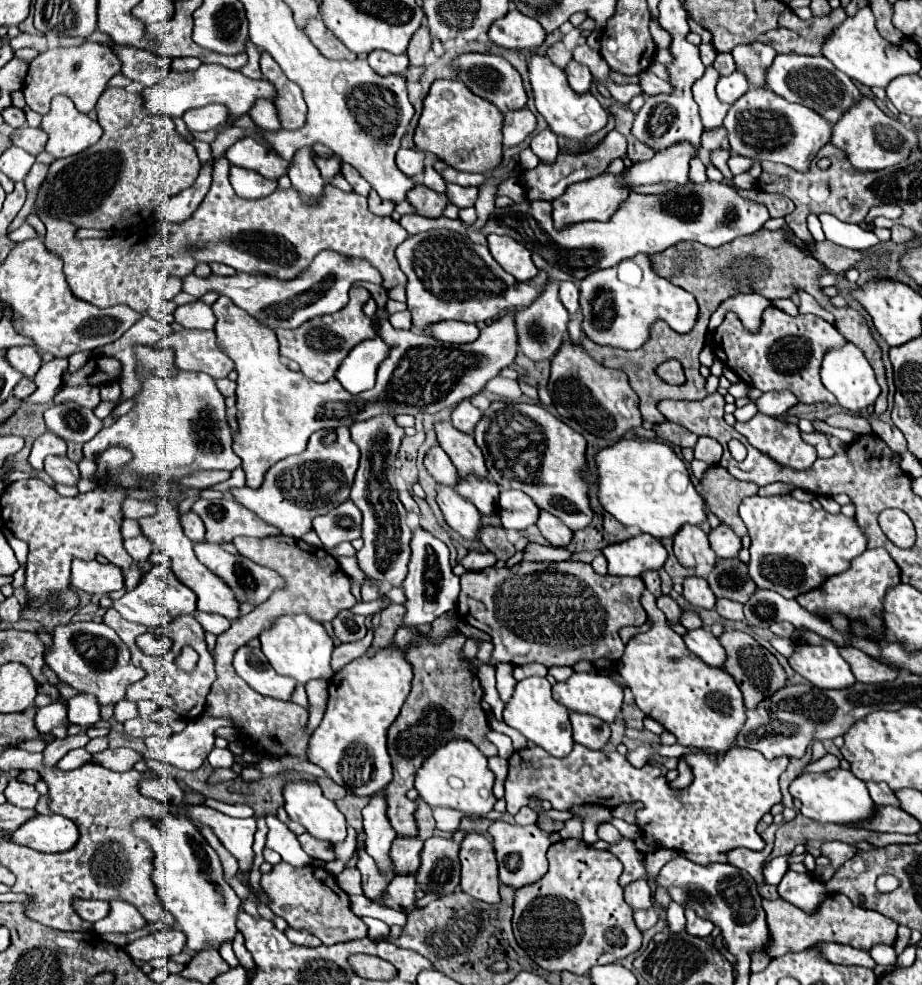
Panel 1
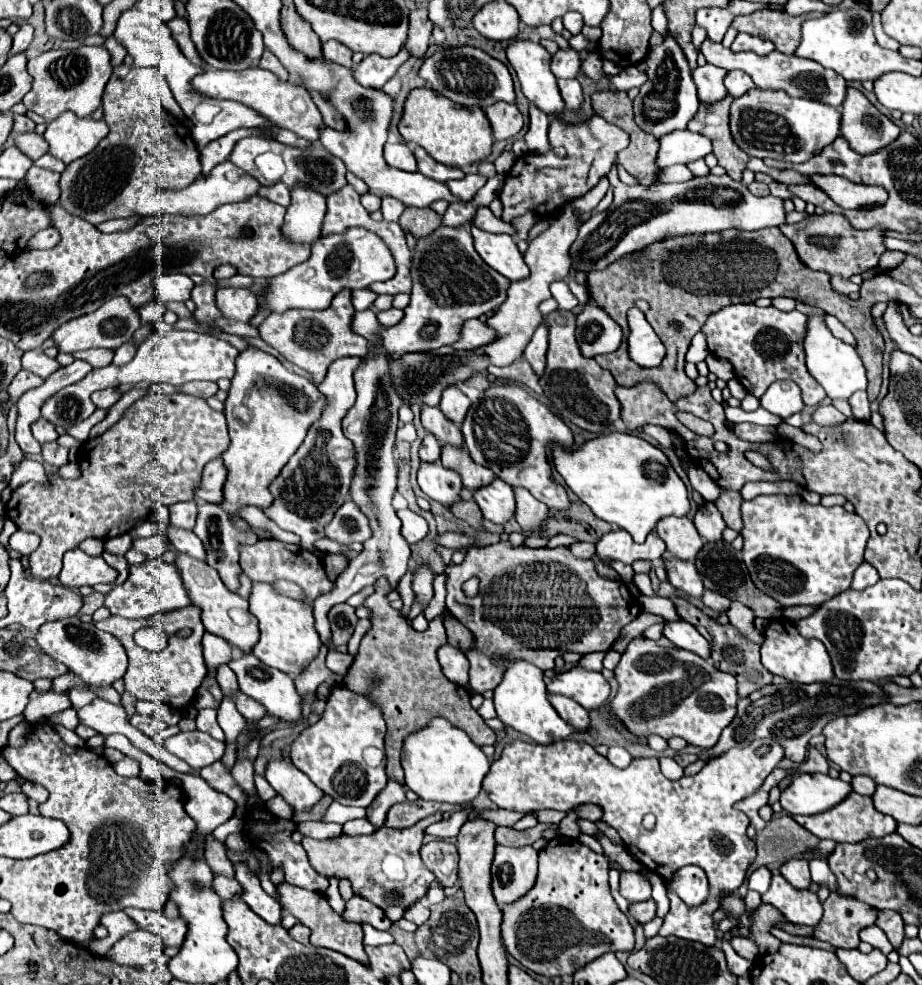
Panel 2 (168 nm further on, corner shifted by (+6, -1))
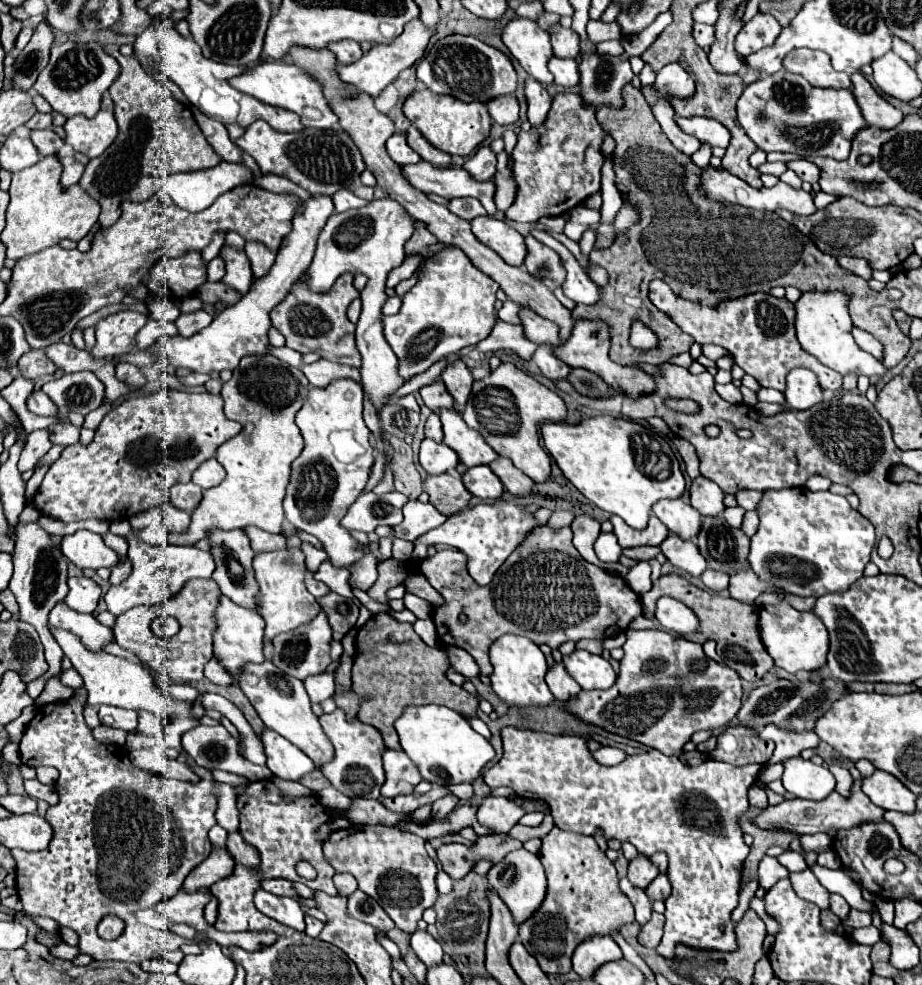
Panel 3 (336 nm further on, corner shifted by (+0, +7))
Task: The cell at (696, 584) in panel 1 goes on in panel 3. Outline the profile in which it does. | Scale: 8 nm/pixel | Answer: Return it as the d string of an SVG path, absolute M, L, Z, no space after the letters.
M670 534L662 544L660 544L662 554L676 566L682 568L686 572L690 572L692 576L700 576L706 570L706 560L702 558L702 554L698 552L696 544L690 540L682 540L674 534Z

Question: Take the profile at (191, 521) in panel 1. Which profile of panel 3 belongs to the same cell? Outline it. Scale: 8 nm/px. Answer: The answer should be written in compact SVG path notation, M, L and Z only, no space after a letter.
M194 482L188 484L174 484L170 488L170 502L180 508L186 510L188 514L192 514L192 510L198 506L198 500L202 500L202 488L196 486Z

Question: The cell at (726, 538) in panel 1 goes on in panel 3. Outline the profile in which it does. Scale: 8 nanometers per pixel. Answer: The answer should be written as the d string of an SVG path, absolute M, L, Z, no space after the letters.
M698 476L692 480L690 486L690 504L702 514L702 516L718 516L724 510L724 492L704 476Z

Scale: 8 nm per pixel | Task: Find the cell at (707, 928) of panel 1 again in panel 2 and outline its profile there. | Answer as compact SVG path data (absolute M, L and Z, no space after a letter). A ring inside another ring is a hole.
M512 740L502 756L490 764L490 772L486 774L482 788L488 794L488 798L504 810L514 810L514 812L528 812L528 810L564 810L568 816L560 822L560 830L564 836L578 838L580 828L576 824L576 814L572 808L580 804L598 804L604 810L602 820L608 822L612 828L618 830L620 838L628 846L628 850L642 862L648 870L656 872L662 878L672 876L676 868L682 868L686 864L696 864L706 870L708 880L712 882L712 896L698 908L688 908L678 896L670 894L670 912L664 918L664 924L660 928L660 936L678 936L694 942L702 942L712 946L716 942L716 930L714 930L714 920L712 912L718 908L716 896L720 892L730 892L738 890L738 886L744 882L746 870L756 858L756 842L746 836L746 828L750 824L750 818L736 810L734 804L752 796L754 792L760 790L764 784L766 776L776 768L776 764L784 758L784 750L778 744L770 746L768 754L756 754L756 744L752 742L748 748L736 748L736 752L728 752L728 756L712 758L706 762L706 766L694 774L694 776L684 776L676 782L668 780L662 776L658 758L636 758L628 768L616 768L606 756L598 754L590 744L586 742L576 742L576 740L560 740L560 744L554 744L552 748L538 746L534 742L522 742L522 740ZM646 812L652 812L656 816L656 826L654 830L646 830L642 826L642 818Z

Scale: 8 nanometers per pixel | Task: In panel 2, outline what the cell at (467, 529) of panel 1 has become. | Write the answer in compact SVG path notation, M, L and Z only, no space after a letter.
M422 462L418 470L418 484L428 498L434 498L444 508L452 508L454 504L462 502L460 476L456 476L452 470L446 470L440 462Z

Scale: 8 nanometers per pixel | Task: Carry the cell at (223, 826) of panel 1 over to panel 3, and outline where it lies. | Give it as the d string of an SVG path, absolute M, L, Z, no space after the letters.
M262 888L254 894L254 904L256 908L266 914L268 918L284 924L284 926L290 926L298 932L304 932L306 924L304 924L304 912L302 912L302 906L292 900L292 898L280 898L280 896L274 896L270 892L264 892Z

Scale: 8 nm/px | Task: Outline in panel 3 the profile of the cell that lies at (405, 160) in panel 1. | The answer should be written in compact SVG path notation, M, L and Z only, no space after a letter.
M394 134L390 136L390 140L386 142L386 148L388 148L388 154L394 162L398 164L416 164L420 162L422 158L406 144L406 136L404 134Z

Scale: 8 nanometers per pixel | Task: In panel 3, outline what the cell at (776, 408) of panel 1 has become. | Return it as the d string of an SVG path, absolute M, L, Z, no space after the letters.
M796 368L788 374L786 382L786 404L792 410L806 410L818 402L822 402L822 388L818 378L808 368Z

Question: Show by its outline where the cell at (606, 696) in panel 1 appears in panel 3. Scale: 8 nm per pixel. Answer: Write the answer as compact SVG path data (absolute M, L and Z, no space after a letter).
M574 650L572 654L566 654L564 666L568 674L582 686L582 690L594 690L594 688L606 690L616 680L616 672L612 670L610 662L586 650Z

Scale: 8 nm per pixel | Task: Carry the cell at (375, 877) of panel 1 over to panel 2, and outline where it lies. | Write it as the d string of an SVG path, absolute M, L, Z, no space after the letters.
M354 894L346 902L346 910L344 910L342 918L348 922L358 922L358 924L368 922L378 930L388 930L392 926L392 922L388 922L388 916L384 914L384 910L380 910L376 904L370 904L360 894Z

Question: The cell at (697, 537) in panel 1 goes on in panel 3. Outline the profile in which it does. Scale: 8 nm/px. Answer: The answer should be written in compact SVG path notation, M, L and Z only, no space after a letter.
M682 498L658 500L652 514L656 514L672 534L678 534L684 540L694 540L694 536L698 536L702 516Z

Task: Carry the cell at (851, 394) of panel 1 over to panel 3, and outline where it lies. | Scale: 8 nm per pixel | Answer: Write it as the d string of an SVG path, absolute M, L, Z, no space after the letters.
M826 290L826 292L804 292L800 296L800 300L794 304L796 308L796 336L800 346L816 356L824 366L840 372L840 374L848 374L848 372L856 372L866 374L866 376L884 376L886 374L886 366L882 362L874 362L872 356L868 352L864 352L852 338L852 320L848 314L848 302L850 302L850 294L846 290Z

